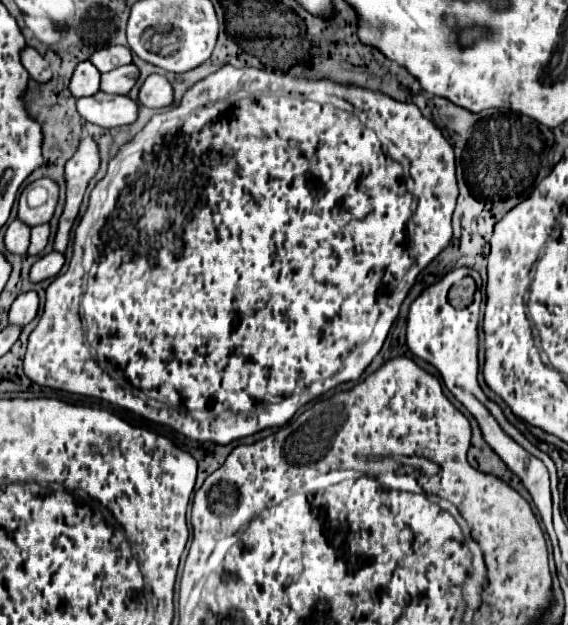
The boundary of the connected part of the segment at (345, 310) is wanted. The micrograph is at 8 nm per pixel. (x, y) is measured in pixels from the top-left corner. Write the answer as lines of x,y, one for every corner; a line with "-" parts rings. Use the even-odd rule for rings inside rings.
226,64
216,74
192,86
184,94
180,106
156,114
144,130
138,132
132,142
124,144
110,160
106,176
90,194
88,214
83,215
75,230
69,269
66,274
56,276
46,290
44,314
30,334
24,372
40,386
112,402
200,442
212,440
216,444
230,444
232,440
256,434
264,428
284,426
298,408
310,400
342,382
358,382
360,374
380,352
416,276
448,246
456,198
454,150
442,132
424,118
414,104
402,104
388,100
388,96
376,96
372,90
330,80
310,81
280,71
268,73
262,68
235,68
-
400,164
408,164
406,184
-
410,204
412,212
416,212
416,216
412,216
416,218
416,227
412,230
416,230
416,236
412,236
412,240
416,240
416,264
412,258
412,240
408,238
-
400,276
404,276
404,284
392,282
400,280

